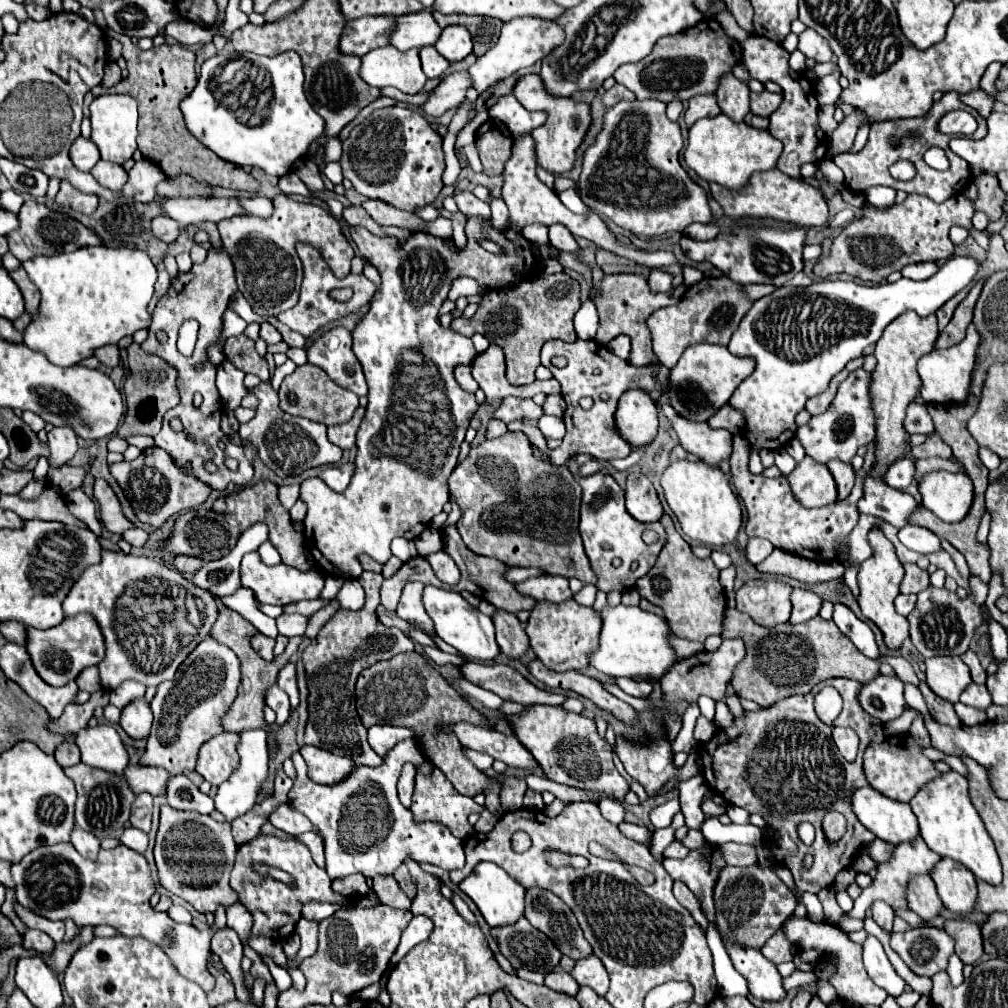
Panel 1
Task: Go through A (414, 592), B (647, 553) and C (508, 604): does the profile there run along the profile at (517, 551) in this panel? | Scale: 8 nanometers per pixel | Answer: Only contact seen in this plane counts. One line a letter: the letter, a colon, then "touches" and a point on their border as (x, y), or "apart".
A: apart
B: touches (580, 534)
C: touches (480, 554)

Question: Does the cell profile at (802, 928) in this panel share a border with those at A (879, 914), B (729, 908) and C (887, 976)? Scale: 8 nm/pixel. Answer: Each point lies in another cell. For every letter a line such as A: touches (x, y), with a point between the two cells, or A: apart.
A: apart
B: touches (784, 920)
C: touches (868, 974)

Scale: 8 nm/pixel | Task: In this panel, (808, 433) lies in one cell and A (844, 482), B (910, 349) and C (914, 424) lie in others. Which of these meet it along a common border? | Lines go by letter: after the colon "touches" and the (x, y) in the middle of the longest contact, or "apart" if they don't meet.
A: touches (838, 459)
B: touches (871, 407)
C: apart

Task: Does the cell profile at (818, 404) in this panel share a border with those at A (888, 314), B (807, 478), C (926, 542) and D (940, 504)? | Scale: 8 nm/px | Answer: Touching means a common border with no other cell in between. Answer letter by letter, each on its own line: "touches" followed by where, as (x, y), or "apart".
A: touches (824, 390)
B: apart
C: apart
D: apart

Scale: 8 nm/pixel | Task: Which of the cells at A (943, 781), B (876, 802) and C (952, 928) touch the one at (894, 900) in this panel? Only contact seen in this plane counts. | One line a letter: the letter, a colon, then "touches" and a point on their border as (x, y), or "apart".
A: touches (929, 847)
B: touches (906, 842)
C: apart

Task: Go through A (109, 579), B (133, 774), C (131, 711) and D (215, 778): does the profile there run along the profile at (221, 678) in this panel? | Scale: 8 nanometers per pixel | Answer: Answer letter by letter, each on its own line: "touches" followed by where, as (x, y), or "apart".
A: touches (183, 661)
B: touches (155, 766)
C: touches (152, 720)
D: touches (202, 745)

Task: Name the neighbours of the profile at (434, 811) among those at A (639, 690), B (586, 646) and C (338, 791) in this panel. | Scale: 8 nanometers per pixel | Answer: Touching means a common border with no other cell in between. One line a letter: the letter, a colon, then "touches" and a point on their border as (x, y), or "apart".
A: apart
B: apart
C: touches (435, 821)

